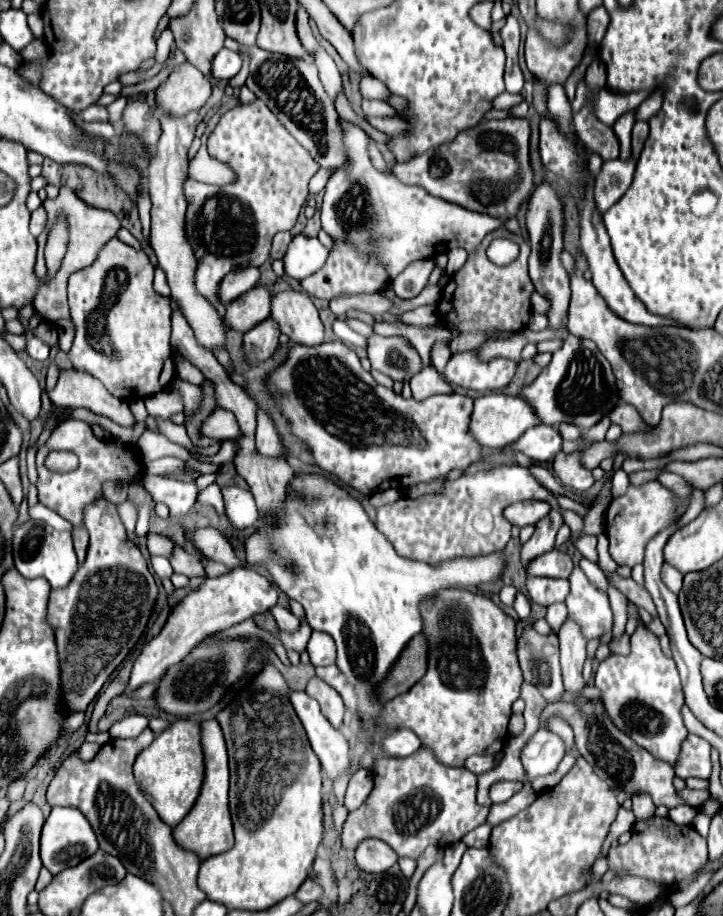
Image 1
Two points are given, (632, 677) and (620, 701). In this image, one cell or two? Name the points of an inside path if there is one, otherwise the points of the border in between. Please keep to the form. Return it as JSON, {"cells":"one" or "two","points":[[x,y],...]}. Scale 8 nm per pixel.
{"cells":"one","points":[[623,688]]}

